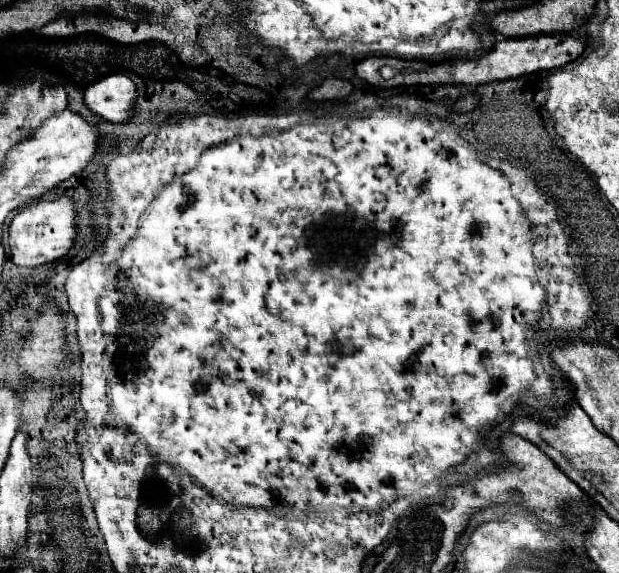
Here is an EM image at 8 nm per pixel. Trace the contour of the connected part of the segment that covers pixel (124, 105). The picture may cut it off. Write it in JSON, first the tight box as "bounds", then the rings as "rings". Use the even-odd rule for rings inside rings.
{"bounds":[83,73,137,123],"rings":[[[113,73],[107,75],[103,79],[97,81],[97,85],[89,85],[89,89],[85,89],[83,99],[87,103],[87,107],[97,113],[99,117],[103,117],[105,121],[111,123],[127,123],[133,115],[135,115],[135,105],[137,105],[137,85],[123,73]]]}

